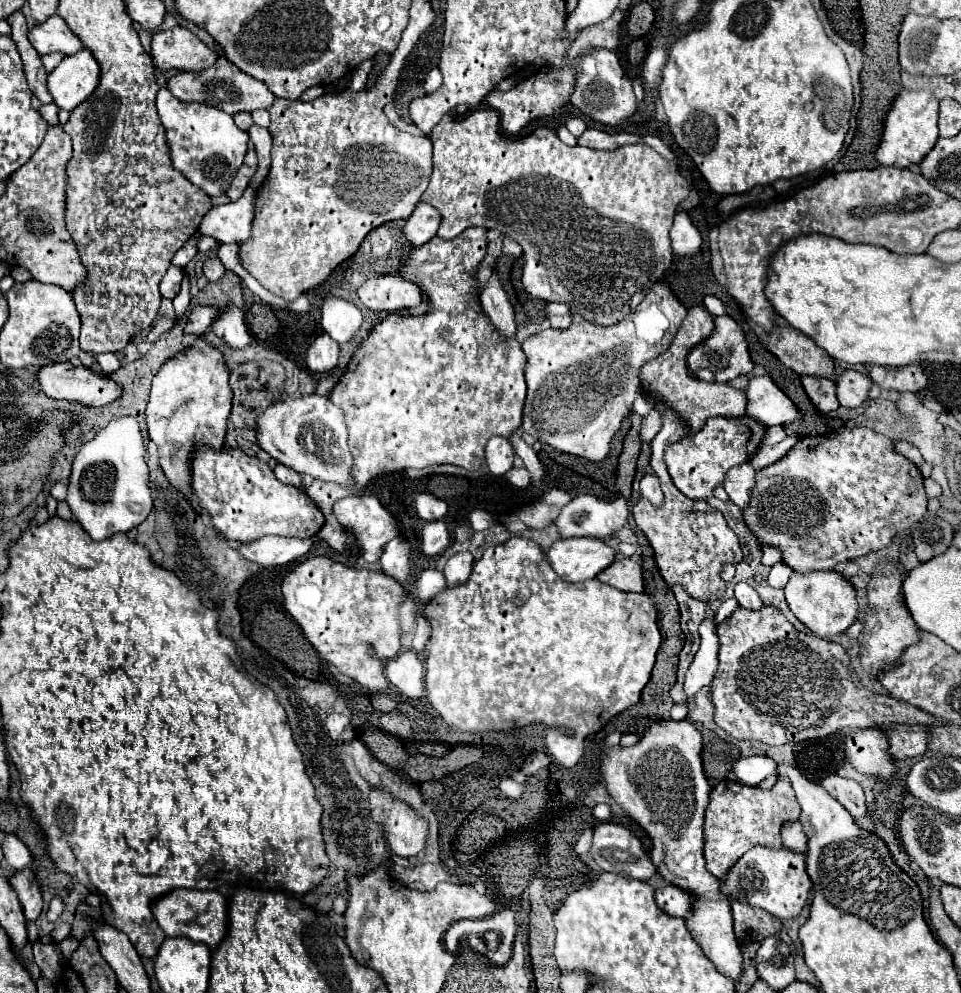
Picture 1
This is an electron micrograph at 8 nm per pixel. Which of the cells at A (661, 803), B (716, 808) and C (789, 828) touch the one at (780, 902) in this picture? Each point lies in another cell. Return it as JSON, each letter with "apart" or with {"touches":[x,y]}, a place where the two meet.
{"A":{"touches":[723,893]},"B":{"touches":[746,851]},"C":{"touches":[793,850]}}

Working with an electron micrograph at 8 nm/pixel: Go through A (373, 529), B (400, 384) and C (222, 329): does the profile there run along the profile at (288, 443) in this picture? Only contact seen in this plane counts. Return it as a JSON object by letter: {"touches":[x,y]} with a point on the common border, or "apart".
{"A":{"touches":[357,496]},"B":{"touches":[347,434]},"C":"apart"}

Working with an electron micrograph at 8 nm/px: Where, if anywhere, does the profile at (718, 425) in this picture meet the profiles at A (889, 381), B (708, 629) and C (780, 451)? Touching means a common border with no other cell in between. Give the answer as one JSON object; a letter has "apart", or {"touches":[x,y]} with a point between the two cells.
{"A":"apart","B":"apart","C":{"touches":[756,452]}}

